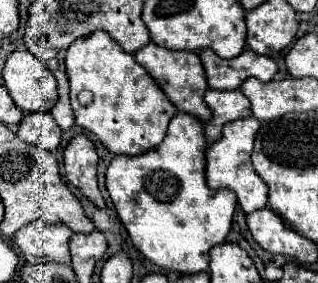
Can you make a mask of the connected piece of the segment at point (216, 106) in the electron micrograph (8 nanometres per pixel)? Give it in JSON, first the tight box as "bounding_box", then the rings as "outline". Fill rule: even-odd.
{"bounding_box":[205,90,251,144],"outline":[[[207,90],[205,92],[205,102],[213,110],[213,118],[205,126],[205,136],[207,142],[213,144],[215,140],[221,138],[221,130],[227,122],[233,122],[237,118],[247,118],[251,116],[251,104],[243,96],[241,90]]]}

